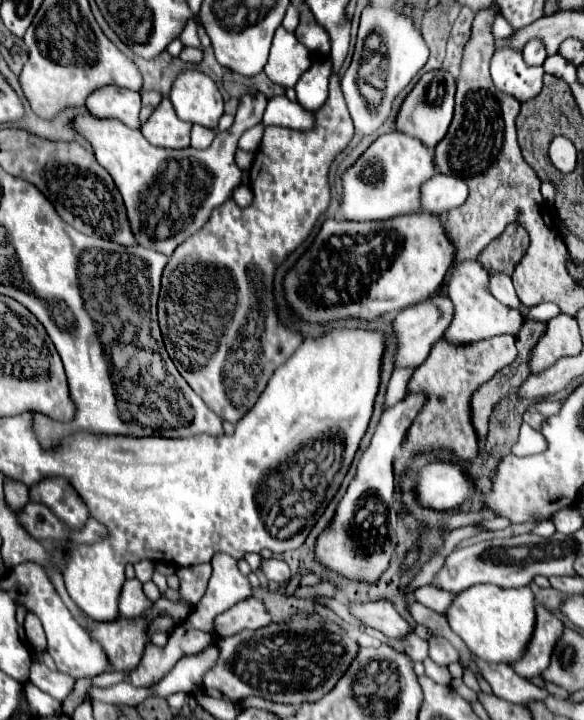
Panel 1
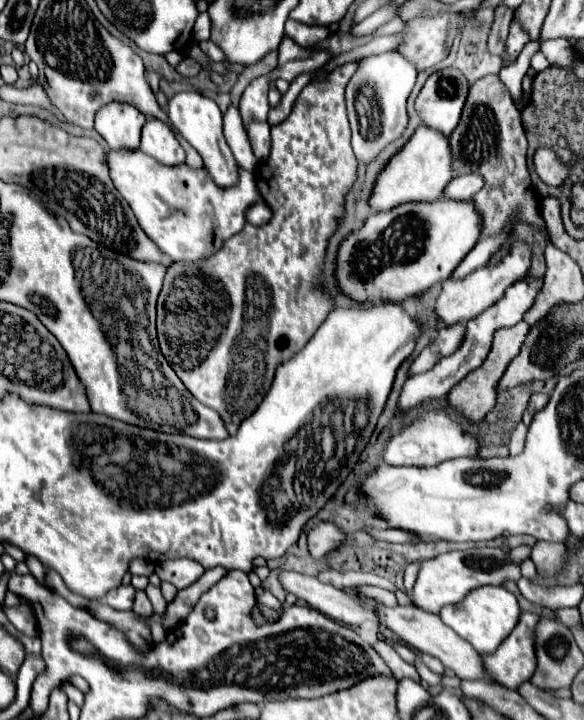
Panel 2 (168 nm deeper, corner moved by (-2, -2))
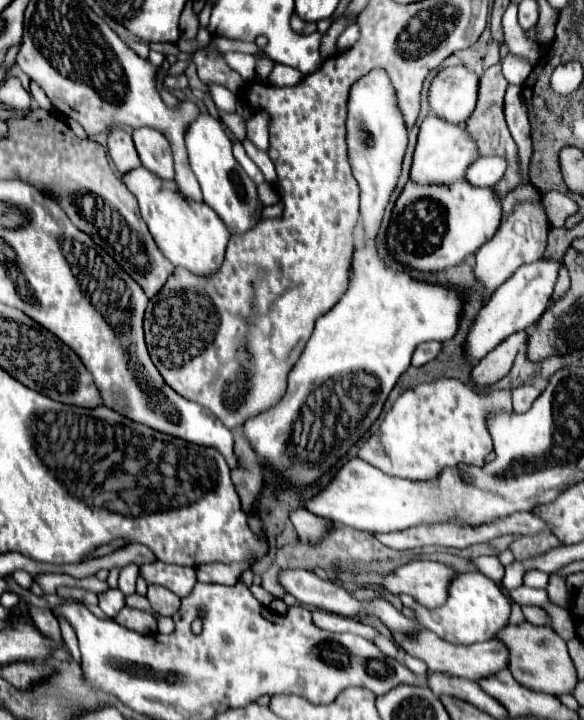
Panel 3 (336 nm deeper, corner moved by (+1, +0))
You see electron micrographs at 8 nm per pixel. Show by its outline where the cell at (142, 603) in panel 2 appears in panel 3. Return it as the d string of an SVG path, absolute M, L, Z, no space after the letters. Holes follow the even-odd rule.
M124 606L114 620L118 624L130 628L130 630L140 632L140 634L156 634L158 632L156 620L154 620L152 614L142 612L142 610L136 610L136 608L130 608L130 606Z

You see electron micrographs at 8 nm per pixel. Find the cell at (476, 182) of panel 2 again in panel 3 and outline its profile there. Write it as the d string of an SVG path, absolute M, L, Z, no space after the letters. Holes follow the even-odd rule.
M492 156L492 158L478 158L468 170L466 170L466 182L472 182L472 186L494 186L506 170L504 158Z

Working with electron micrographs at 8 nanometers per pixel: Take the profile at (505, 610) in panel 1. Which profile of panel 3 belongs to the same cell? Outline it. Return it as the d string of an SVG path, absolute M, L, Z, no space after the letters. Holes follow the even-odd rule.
M484 574L456 576L456 580L452 580L450 584L448 600L440 608L426 610L418 606L412 600L412 596L406 596L406 594L400 594L400 600L404 606L410 606L416 610L416 620L424 628L436 632L440 638L452 644L474 644L474 642L492 640L508 624L508 618L510 618L510 600L500 590L500 586L494 584L490 578L486 578Z

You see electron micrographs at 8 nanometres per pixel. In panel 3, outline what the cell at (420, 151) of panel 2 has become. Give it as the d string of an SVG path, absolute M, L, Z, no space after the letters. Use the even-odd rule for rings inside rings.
M428 114L420 126L418 142L414 148L412 168L410 168L410 182L420 182L420 186L428 184L452 184L464 178L466 168L478 158L476 144L468 138L462 124L450 124L436 114Z

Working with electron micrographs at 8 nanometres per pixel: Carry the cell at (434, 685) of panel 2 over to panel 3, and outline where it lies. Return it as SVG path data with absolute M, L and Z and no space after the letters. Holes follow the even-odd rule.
M380 636L378 640L376 640L376 646L382 650L382 652L386 652L388 656L392 656L392 658L396 658L396 652L400 650L390 638L386 638L386 636Z

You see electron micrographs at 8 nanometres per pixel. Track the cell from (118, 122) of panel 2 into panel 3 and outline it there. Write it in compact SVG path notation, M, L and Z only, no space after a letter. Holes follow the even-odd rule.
M112 128L108 132L108 154L120 174L130 172L132 168L140 166L140 158L136 154L132 136L122 128Z

